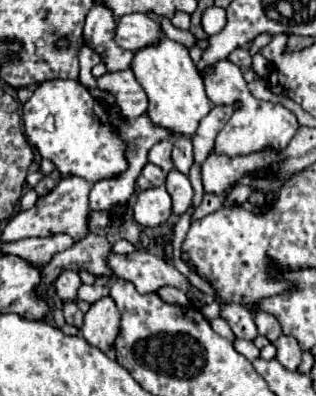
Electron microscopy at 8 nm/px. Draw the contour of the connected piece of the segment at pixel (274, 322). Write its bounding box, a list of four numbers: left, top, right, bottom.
[254,311,282,343]

